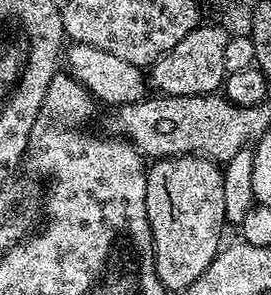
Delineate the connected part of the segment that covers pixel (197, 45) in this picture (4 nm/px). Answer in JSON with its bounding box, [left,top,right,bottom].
[148,24,230,96]

